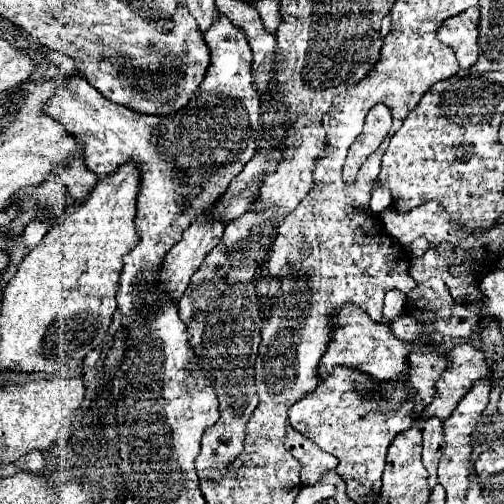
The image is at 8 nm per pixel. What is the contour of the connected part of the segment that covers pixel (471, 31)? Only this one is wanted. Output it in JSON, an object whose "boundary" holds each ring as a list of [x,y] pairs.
{"boundary":[[[471,6],[463,14],[457,14],[439,28],[437,38],[453,48],[460,69],[467,70],[477,62],[479,56],[479,8]]]}

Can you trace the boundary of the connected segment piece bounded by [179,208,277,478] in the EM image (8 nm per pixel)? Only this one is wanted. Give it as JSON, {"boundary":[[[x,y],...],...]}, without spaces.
{"boundary":[[[273,208],[265,210],[265,212],[247,212],[239,218],[235,218],[233,222],[229,222],[225,226],[221,242],[205,258],[203,266],[193,274],[189,288],[185,290],[183,298],[179,300],[179,314],[187,326],[189,346],[197,354],[201,370],[205,370],[205,374],[209,374],[209,378],[213,378],[219,406],[221,406],[221,418],[211,428],[205,430],[203,440],[201,440],[201,454],[195,460],[199,478],[221,478],[221,470],[225,470],[225,466],[233,464],[233,458],[237,458],[237,454],[241,454],[241,450],[243,450],[245,426],[257,406],[253,366],[255,366],[255,358],[259,354],[257,348],[261,344],[261,324],[263,324],[261,310],[257,308],[257,294],[255,294],[255,284],[253,284],[255,270],[259,268],[257,262],[263,258],[263,250],[261,250],[261,246],[257,246],[257,240],[259,240],[257,226],[261,222],[269,220],[275,212],[277,210],[273,210]]]}

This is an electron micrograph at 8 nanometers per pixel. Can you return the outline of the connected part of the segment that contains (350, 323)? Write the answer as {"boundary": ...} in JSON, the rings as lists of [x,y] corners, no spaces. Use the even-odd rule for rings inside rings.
{"boundary":[[[341,306],[337,314],[333,314],[333,334],[329,340],[329,346],[319,362],[317,374],[319,380],[325,380],[329,376],[329,370],[335,366],[349,366],[355,370],[361,370],[369,374],[375,380],[405,380],[405,370],[407,370],[407,354],[415,348],[409,344],[403,344],[397,340],[387,324],[375,324],[365,312],[361,312],[357,306]]]}

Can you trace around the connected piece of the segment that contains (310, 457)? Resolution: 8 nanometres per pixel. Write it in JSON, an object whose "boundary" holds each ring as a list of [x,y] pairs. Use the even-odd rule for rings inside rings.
{"boundary":[[[291,426],[285,432],[283,444],[293,454],[293,458],[297,458],[301,464],[301,486],[311,486],[313,482],[317,482],[321,478],[321,474],[335,470],[335,466],[337,466],[337,458],[323,452],[317,444],[303,438]]]}

